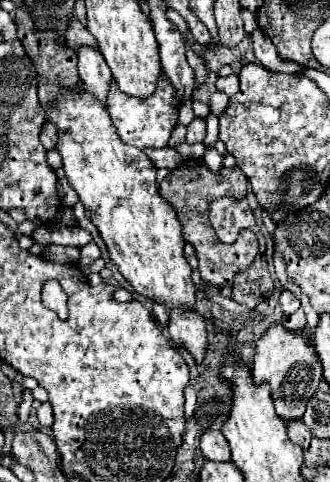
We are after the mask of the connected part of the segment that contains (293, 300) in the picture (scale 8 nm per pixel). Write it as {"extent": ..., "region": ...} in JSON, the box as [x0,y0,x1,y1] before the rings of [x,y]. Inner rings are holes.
{"extent":[279,291,301,313],"region":[[[283,291],[283,293],[281,293],[281,297],[279,297],[279,305],[281,305],[283,313],[295,313],[295,311],[301,307],[299,299],[297,299],[293,293],[289,293],[289,291]]]}

